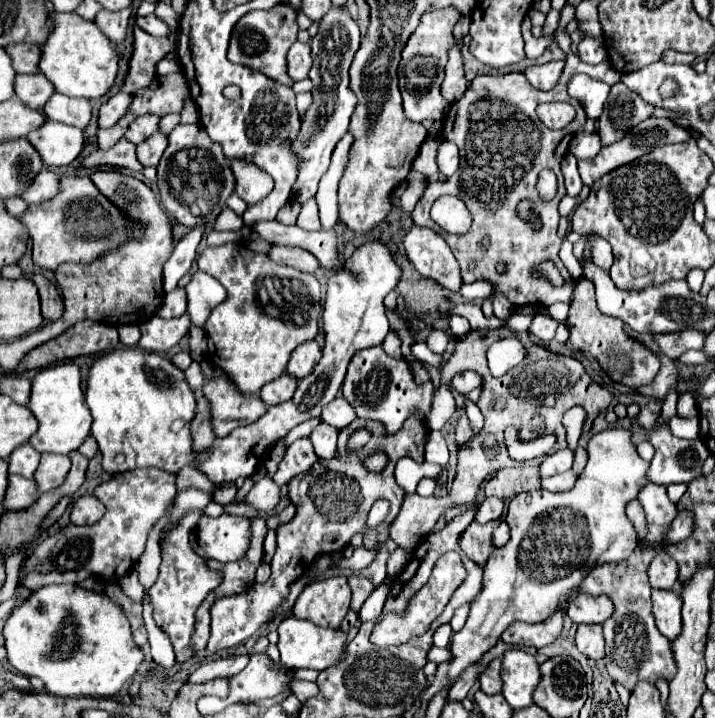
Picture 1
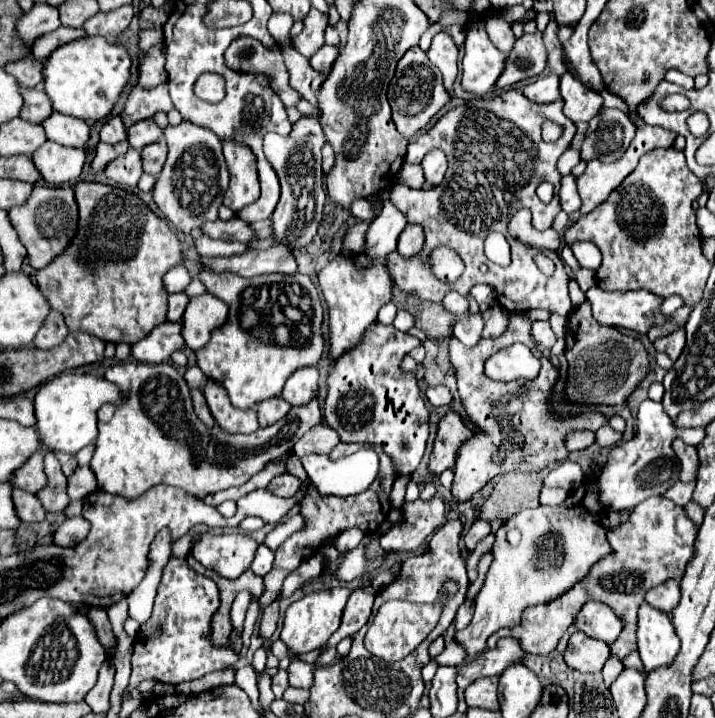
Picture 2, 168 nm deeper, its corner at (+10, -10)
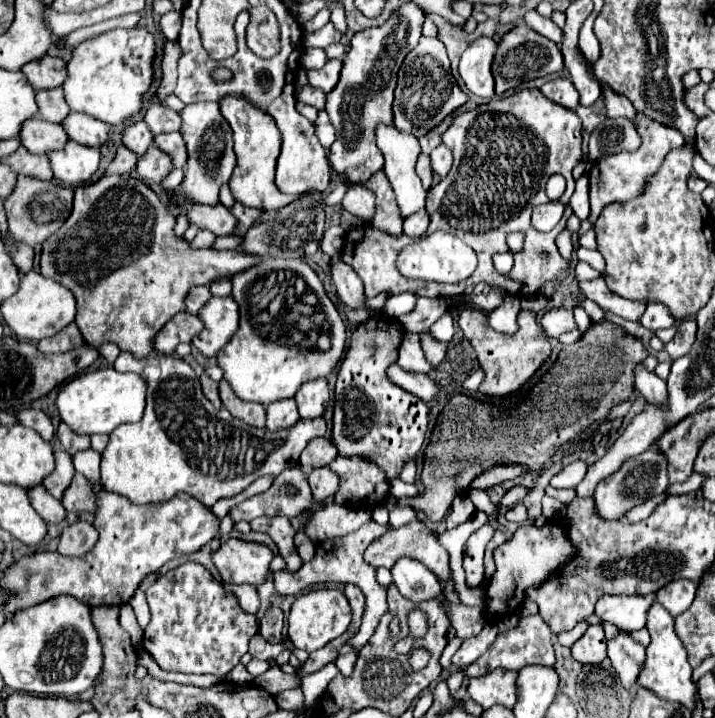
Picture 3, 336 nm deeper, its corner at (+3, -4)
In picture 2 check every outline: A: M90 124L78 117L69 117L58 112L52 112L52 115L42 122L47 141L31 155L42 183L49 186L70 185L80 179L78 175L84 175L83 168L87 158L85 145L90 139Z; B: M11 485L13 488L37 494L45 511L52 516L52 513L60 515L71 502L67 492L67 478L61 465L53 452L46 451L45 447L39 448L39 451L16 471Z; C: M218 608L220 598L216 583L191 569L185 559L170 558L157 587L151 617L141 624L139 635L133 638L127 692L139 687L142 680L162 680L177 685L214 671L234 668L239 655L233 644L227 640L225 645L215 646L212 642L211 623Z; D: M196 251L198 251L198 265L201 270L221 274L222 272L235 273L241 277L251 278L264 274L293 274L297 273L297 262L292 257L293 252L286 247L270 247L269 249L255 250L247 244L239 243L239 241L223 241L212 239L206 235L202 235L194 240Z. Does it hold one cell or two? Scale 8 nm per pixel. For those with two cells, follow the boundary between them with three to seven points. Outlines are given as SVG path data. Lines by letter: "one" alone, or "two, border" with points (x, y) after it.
A: two, border (47, 140), (54, 140), (66, 146), (84, 148)
B: two, border (46, 451), (44, 453), (43, 471), (47, 478), (47, 483), (37, 494)
C: one
D: two, border (248, 249), (230, 256), (200, 255), (198, 257)

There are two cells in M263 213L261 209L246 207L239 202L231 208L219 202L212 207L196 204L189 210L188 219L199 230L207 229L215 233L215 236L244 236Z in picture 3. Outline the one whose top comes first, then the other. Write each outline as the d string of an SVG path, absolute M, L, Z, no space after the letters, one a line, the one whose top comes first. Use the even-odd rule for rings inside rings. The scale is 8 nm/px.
M220 202L212 207L196 204L189 210L188 219L190 224L196 225L199 230L207 229L215 233L215 236L233 235L239 223L231 214L230 208Z
M239 202L233 204L230 210L231 214L239 221L236 232L234 232L235 236L244 236L264 213L261 209L246 207Z

